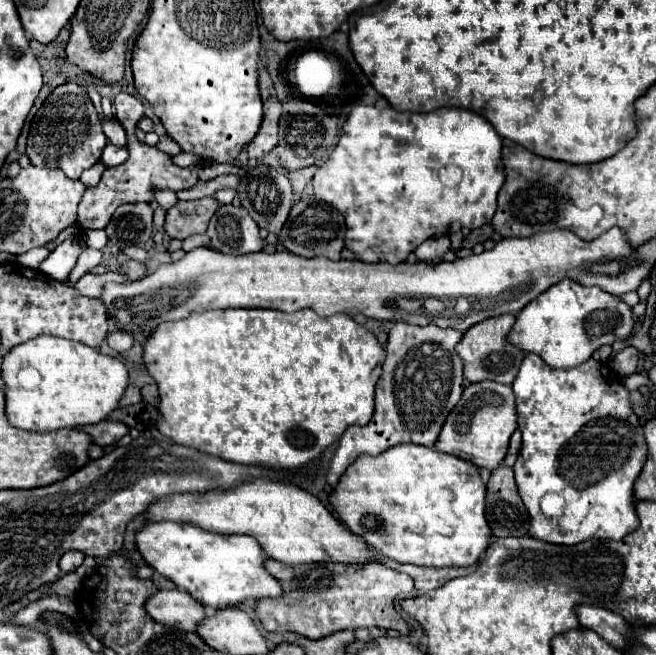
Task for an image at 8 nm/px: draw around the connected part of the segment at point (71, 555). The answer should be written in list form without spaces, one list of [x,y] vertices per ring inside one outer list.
[[[69,550],[69,552],[63,554],[63,558],[61,558],[61,562],[59,562],[59,568],[63,570],[63,574],[75,572],[77,566],[81,566],[83,558],[85,558],[83,552],[79,552],[79,550]]]

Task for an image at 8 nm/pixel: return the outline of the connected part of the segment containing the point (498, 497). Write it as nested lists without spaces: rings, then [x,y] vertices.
[[[497,466],[487,482],[487,520],[493,536],[527,536],[529,514],[517,492],[513,468]]]

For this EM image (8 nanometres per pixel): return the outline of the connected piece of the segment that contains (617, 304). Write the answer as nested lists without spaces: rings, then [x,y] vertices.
[[[565,278],[547,292],[539,294],[517,314],[509,340],[521,350],[539,354],[553,368],[571,368],[589,360],[601,346],[627,340],[633,334],[633,328],[635,320],[631,306],[627,306],[621,298],[615,298],[601,288],[587,288]]]

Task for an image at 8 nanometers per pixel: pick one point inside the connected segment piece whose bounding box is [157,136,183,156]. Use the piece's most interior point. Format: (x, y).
(166, 145)

